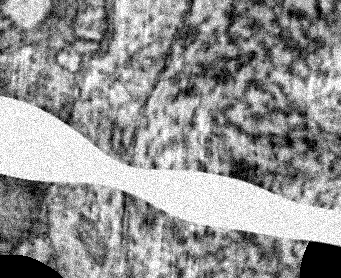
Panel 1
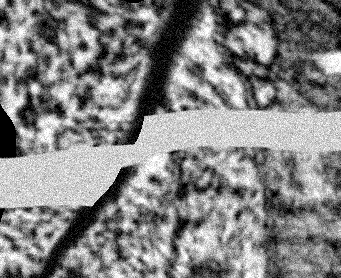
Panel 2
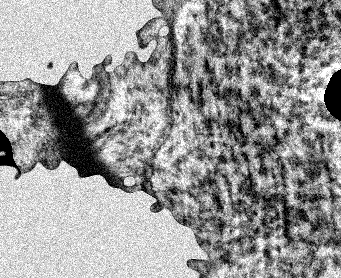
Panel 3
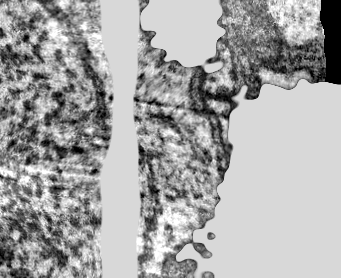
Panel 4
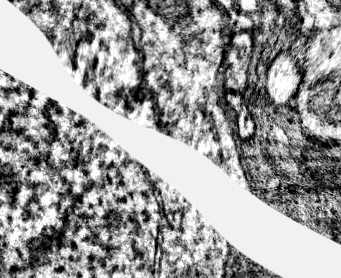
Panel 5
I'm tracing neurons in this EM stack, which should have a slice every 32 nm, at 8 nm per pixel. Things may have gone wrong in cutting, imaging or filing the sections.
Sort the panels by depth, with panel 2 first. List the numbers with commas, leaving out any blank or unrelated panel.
2, 4, 3, 1, 5

